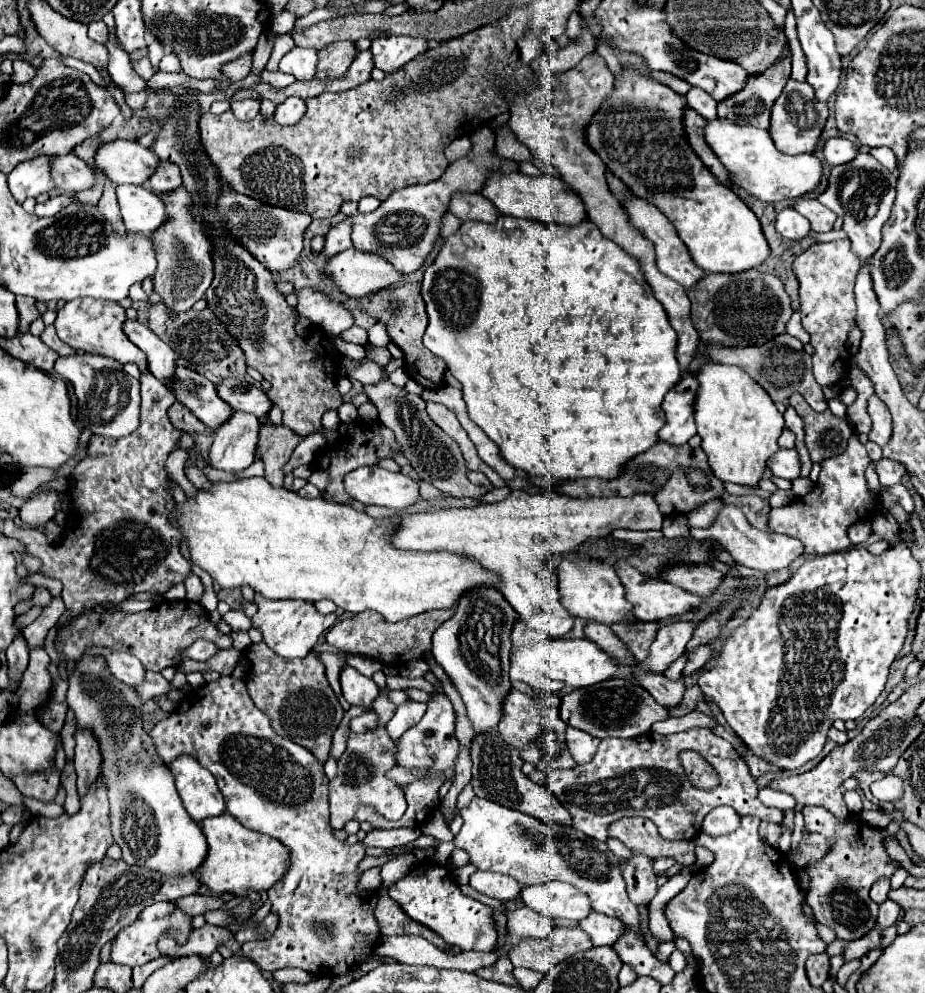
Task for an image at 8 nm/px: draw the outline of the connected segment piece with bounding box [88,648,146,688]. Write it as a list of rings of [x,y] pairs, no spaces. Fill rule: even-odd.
[[[88,648],[90,654],[102,654],[108,662],[108,670],[128,686],[140,686],[146,670],[140,660],[126,652],[110,652],[108,648]]]

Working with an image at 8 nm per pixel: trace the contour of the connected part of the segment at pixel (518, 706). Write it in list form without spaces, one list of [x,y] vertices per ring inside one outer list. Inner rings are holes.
[[[516,688],[510,690],[506,702],[502,702],[502,722],[498,724],[498,732],[502,738],[520,750],[522,760],[532,762],[538,770],[554,770],[554,768],[574,768],[574,760],[564,742],[564,728],[558,714],[558,706],[562,702],[560,694],[548,694],[544,698],[532,698]]]

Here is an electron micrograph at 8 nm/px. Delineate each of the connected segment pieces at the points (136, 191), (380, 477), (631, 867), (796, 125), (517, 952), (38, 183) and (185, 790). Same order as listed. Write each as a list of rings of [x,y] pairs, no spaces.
[[[118,184],[116,198],[124,218],[124,226],[130,232],[152,234],[160,224],[166,222],[162,200],[144,186]]]
[[[360,466],[358,470],[346,474],[344,482],[346,492],[350,492],[350,496],[362,504],[404,510],[420,498],[414,480],[402,472],[394,474],[380,466]]]
[[[632,852],[632,858],[626,860],[626,870],[622,870],[628,896],[630,900],[640,906],[648,904],[656,896],[656,872],[654,872],[654,860],[646,858],[644,854]]]
[[[790,80],[772,106],[770,136],[774,140],[774,146],[784,154],[812,152],[818,144],[826,118],[828,118],[828,106],[814,98],[814,90],[810,88],[810,84]]]
[[[554,926],[548,938],[522,938],[520,945],[509,953],[514,967],[530,968],[540,974],[546,974],[558,962],[570,958],[576,952],[590,950],[592,940],[586,932],[576,928],[558,928]]]
[[[38,156],[18,164],[8,174],[8,188],[16,202],[22,204],[30,196],[38,196],[54,188],[54,182],[48,172],[48,156]]]
[[[184,754],[170,762],[168,768],[176,780],[176,790],[184,808],[194,822],[224,812],[224,796],[218,790],[214,776],[194,756]]]

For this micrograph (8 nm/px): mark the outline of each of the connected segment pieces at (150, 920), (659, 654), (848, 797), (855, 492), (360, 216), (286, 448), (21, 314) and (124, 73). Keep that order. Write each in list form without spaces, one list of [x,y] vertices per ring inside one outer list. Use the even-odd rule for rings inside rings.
[[[156,902],[156,904],[150,904],[142,910],[142,914],[138,916],[138,920],[130,926],[126,926],[114,940],[114,946],[112,946],[112,954],[110,958],[118,964],[126,964],[130,968],[134,966],[142,966],[154,958],[160,958],[160,950],[156,948],[156,942],[160,938],[162,932],[172,932],[172,936],[176,938],[176,942],[182,946],[182,942],[186,942],[186,938],[190,938],[192,934],[192,916],[182,912],[178,908],[176,902]]]
[[[670,622],[660,626],[656,640],[650,646],[650,656],[642,662],[642,668],[664,672],[672,660],[686,652],[686,644],[692,638],[694,628],[694,622]]]
[[[844,792],[844,800],[846,800],[850,814],[856,814],[862,810],[862,798],[858,792]]]
[[[854,432],[850,436],[850,442],[844,454],[822,462],[820,478],[806,496],[794,498],[786,506],[770,508],[768,528],[772,532],[798,538],[804,544],[804,552],[812,556],[824,556],[824,554],[846,550],[850,546],[850,540],[846,536],[848,526],[866,518],[872,520],[872,516],[882,510],[880,494],[870,490],[870,484],[864,476],[868,464],[870,464],[870,458],[866,454],[866,448],[858,440],[858,434]]]
[[[478,128],[472,136],[474,148],[468,156],[452,162],[448,170],[430,184],[418,184],[404,190],[394,190],[390,198],[386,198],[374,212],[356,212],[348,216],[354,224],[352,244],[356,250],[368,250],[368,254],[378,254],[386,258],[398,272],[410,274],[416,272],[426,256],[430,254],[438,232],[440,232],[440,218],[448,210],[450,196],[454,192],[480,192],[484,178],[490,170],[500,172],[514,172],[518,164],[506,158],[498,158],[492,154],[494,148],[494,132],[490,128]]]
[[[262,424],[260,426],[260,438],[258,438],[258,454],[264,462],[265,478],[272,486],[280,488],[284,482],[282,466],[290,460],[290,454],[298,446],[302,438],[294,434],[292,430],[286,430],[286,426],[272,426]]]
[[[16,296],[16,308],[18,308],[18,318],[20,318],[20,324],[18,324],[18,332],[20,334],[26,334],[30,324],[40,318],[40,312],[36,308],[36,300],[34,298],[26,298],[26,296]]]
[[[110,30],[106,48],[110,48],[108,72],[110,72],[112,80],[120,86],[120,90],[122,92],[144,92],[146,90],[146,82],[130,66],[128,52],[122,50],[122,46],[118,42],[118,36],[116,36],[116,30]]]

